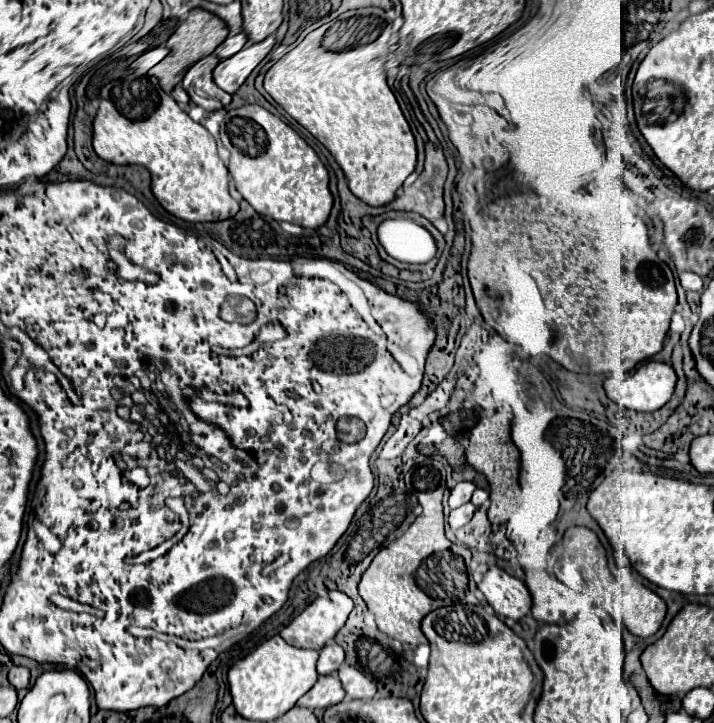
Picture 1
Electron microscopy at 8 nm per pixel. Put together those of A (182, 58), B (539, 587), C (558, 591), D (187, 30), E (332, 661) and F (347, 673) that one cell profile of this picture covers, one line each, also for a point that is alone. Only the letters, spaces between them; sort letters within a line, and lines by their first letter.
A D
B C
E
F

